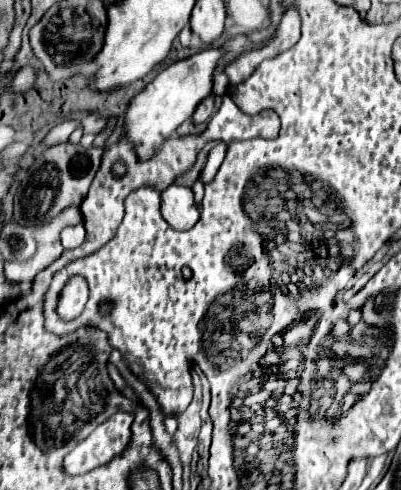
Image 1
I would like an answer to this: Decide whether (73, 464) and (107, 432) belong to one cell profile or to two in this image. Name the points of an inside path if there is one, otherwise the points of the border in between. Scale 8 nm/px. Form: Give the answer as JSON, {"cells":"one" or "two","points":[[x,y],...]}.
{"cells":"one","points":[[86,447]]}

